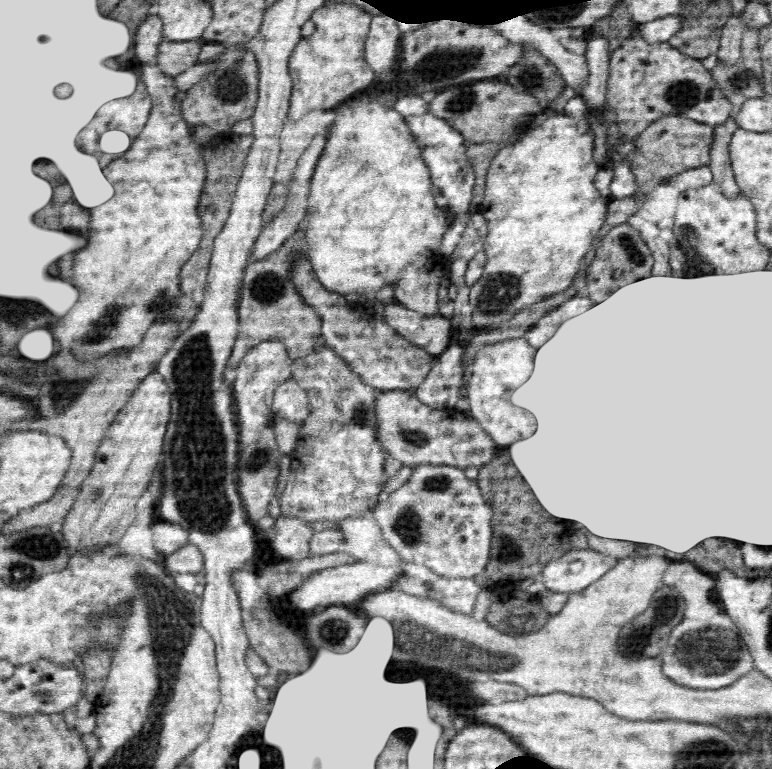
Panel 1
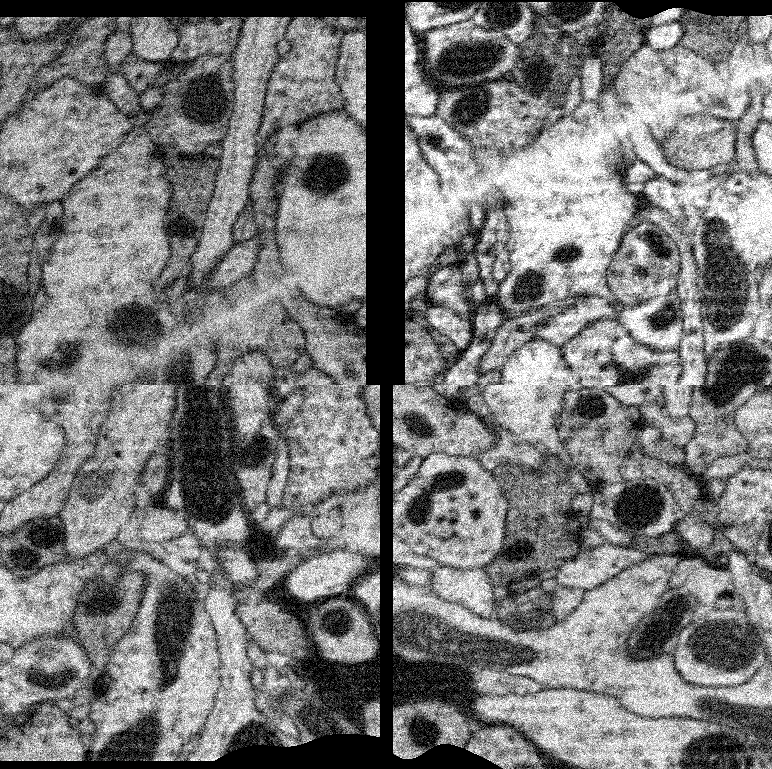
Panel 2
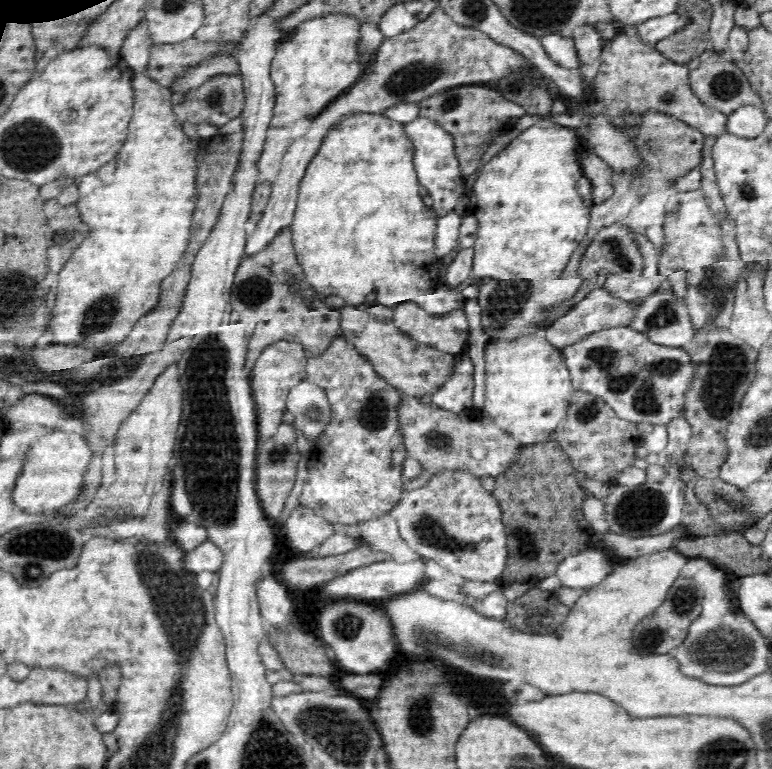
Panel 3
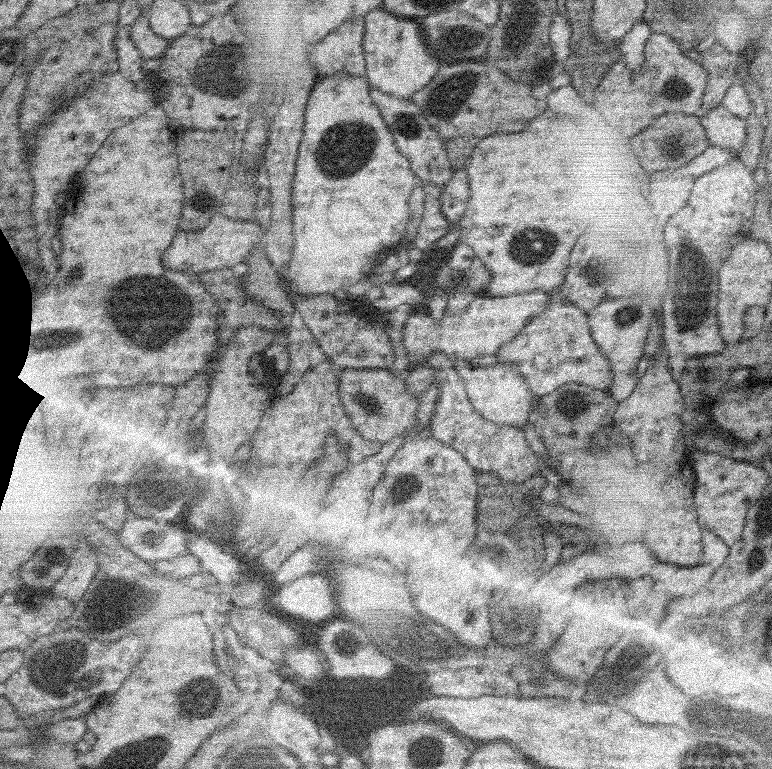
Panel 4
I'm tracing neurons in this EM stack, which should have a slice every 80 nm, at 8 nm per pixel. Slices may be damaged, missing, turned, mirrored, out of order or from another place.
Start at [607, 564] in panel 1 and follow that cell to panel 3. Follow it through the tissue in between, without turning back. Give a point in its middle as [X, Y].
[580, 572]

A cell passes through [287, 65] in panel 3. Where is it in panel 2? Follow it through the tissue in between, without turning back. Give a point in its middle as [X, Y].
[303, 83]

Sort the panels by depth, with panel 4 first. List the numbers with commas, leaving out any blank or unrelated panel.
4, 2, 1, 3

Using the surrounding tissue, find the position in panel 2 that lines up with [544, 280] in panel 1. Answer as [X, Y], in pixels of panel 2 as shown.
[571, 278]

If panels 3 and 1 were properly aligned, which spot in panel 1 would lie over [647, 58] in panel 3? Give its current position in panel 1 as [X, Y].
[661, 56]

